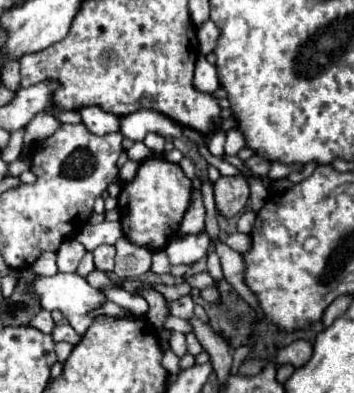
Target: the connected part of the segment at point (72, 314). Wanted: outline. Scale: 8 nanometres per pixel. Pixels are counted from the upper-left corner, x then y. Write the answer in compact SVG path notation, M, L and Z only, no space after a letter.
M57 272L55 276L49 276L49 278L35 276L31 282L27 282L25 288L31 294L37 294L43 310L49 310L49 312L59 310L65 316L65 320L77 330L77 334L85 334L87 332L87 328L89 328L89 314L95 308L99 308L99 306L103 306L107 302L107 298L105 298L105 294L101 290L89 286L87 280L83 276L79 276L79 274L75 274L75 272L73 274Z

